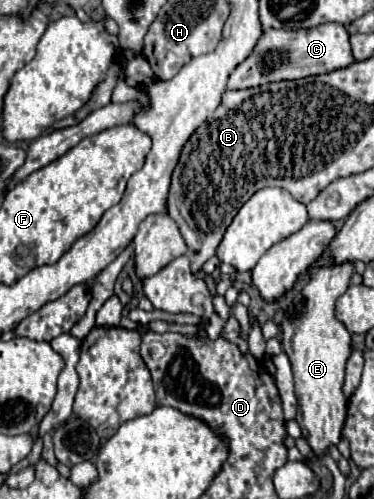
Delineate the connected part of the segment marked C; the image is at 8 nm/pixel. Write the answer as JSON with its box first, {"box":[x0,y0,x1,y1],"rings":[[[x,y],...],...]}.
{"box":[228,23,354,89],"rings":[[[324,23],[310,29],[266,29],[250,57],[246,57],[230,75],[228,89],[260,87],[272,81],[294,81],[310,75],[324,75],[346,69],[354,63],[350,33],[342,23]]]}

